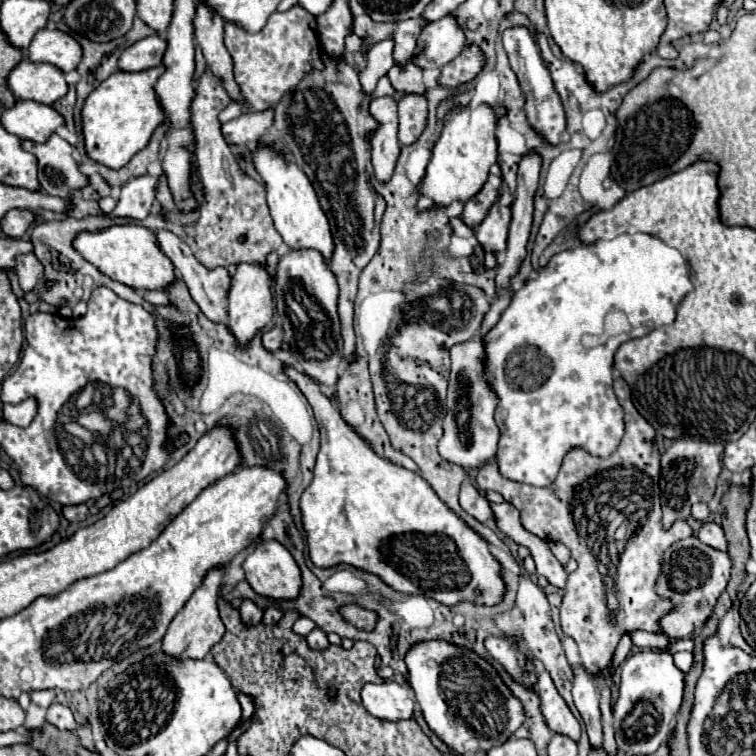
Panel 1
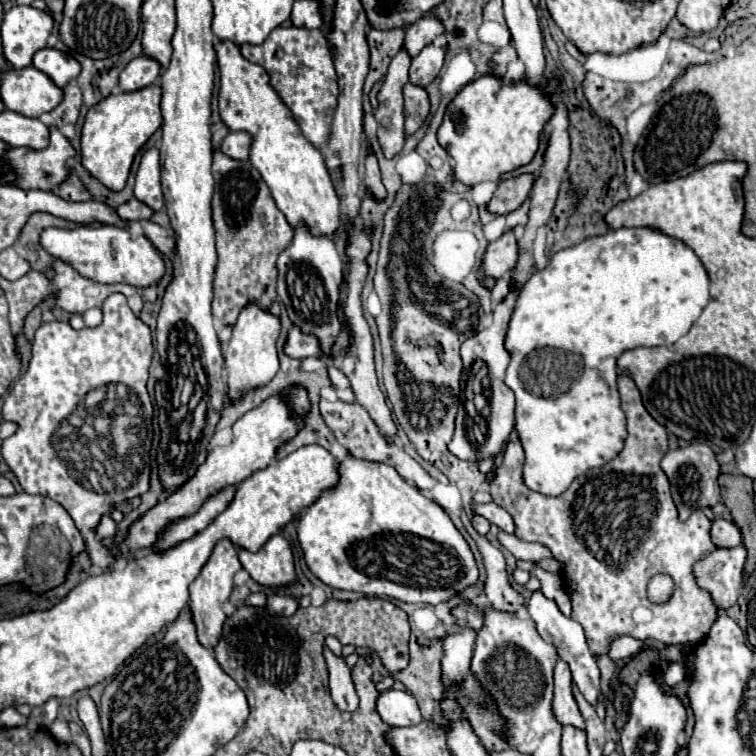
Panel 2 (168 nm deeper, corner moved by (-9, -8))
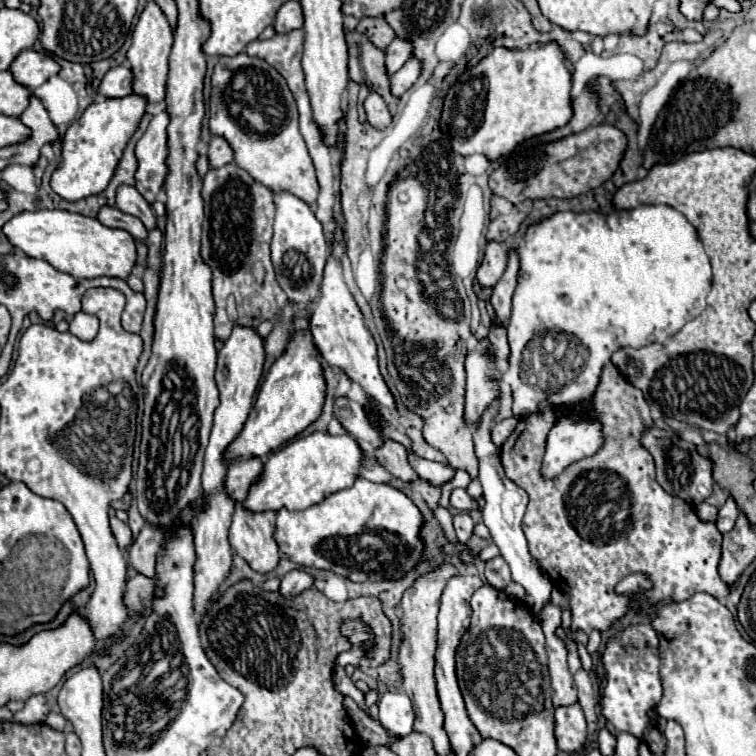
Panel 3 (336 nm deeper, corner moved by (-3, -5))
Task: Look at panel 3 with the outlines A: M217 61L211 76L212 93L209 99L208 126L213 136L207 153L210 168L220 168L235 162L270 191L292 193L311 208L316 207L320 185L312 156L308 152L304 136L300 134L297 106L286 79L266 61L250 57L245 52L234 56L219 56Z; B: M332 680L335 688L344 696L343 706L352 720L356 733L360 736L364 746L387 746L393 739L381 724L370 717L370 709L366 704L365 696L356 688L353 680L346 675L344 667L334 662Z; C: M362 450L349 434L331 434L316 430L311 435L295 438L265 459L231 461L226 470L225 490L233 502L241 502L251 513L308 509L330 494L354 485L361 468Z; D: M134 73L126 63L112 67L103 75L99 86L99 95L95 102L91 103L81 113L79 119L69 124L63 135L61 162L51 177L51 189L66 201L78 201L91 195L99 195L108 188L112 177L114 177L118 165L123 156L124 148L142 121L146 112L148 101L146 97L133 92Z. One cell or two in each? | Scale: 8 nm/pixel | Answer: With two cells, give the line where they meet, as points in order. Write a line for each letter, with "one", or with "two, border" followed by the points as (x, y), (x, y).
A: two, border (213, 136), (221, 136), (226, 141), (233, 151), (234, 161)
B: two, border (344, 696), (349, 696), (369, 716)
C: two, border (263, 459), (257, 479), (249, 487), (246, 496), (240, 501)
D: two, border (133, 92), (119, 97), (102, 98)

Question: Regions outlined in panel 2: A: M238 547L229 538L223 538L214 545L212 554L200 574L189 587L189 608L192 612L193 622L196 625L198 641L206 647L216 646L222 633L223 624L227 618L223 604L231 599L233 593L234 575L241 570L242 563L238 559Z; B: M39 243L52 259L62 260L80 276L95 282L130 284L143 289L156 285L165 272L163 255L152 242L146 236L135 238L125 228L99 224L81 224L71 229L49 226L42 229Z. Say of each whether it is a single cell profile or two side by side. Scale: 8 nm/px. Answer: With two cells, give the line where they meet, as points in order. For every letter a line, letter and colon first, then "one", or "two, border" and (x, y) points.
A: one
B: one

